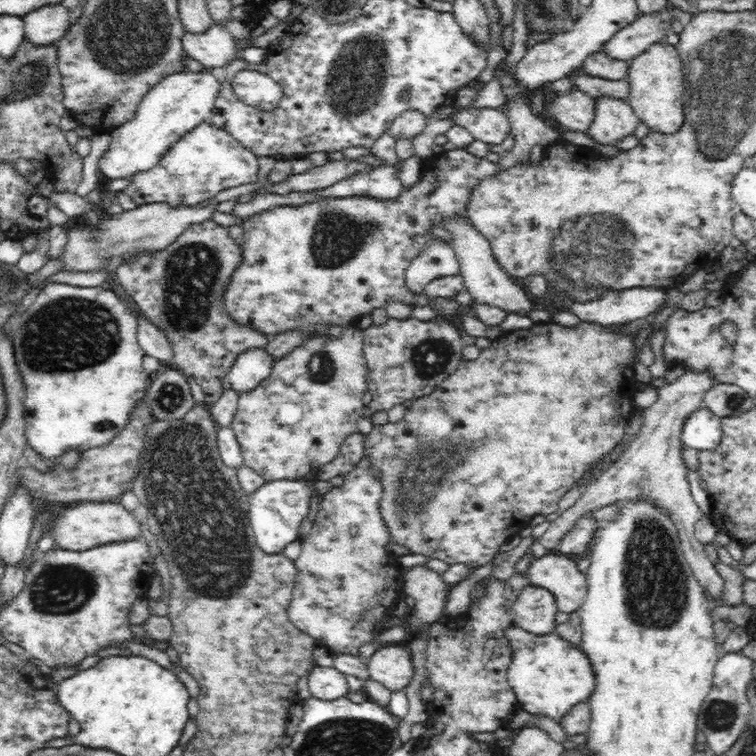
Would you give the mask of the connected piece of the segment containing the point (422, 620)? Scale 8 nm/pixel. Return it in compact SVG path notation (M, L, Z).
M426 564L402 569L401 579L401 594L418 602L414 606L416 612L408 620L408 626L412 626L414 632L420 632L420 626L432 624L442 616L450 586L442 579L442 574Z

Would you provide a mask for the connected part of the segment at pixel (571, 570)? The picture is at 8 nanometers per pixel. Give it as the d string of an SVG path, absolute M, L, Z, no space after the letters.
M550 551L539 558L532 558L527 574L530 577L530 585L540 586L549 590L555 596L560 612L573 613L585 601L587 595L587 573L580 572L576 561L570 559L568 554Z

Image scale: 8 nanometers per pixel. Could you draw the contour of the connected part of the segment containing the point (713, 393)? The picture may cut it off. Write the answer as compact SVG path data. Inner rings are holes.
M715 384L703 399L703 406L719 417L739 415L755 407L753 398L743 388L731 384Z

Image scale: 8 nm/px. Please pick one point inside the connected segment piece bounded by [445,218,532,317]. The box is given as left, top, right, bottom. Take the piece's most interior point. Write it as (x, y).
(485, 280)

